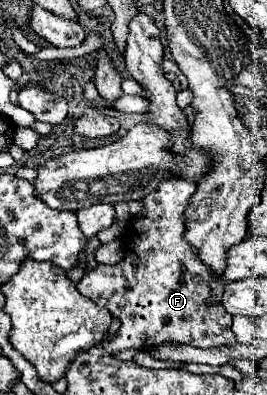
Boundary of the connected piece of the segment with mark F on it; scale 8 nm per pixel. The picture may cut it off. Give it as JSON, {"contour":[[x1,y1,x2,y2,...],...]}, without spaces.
{"contour":[[179,179,179,181,163,181,159,185,157,191,149,193,143,201,145,209,131,217,127,221,127,229,125,229,125,235,123,235,123,251,125,251,125,259,119,263,119,265,97,265,97,269,89,271,83,275,83,279,77,283,77,289,81,291,81,295,89,297,93,303,97,303,99,307,107,307,111,311,111,315,119,317,121,321,121,329,117,331,117,337,111,341,111,343,101,343,101,347,107,351,107,353,119,353,123,349,131,349,131,347,137,347,137,349,149,349,153,345,161,345,161,343,187,343,187,345,193,345,193,347,231,347,237,343,233,331,231,331,231,315,225,311,223,303,211,303,209,297,211,297,211,287,209,287,209,281,213,279,213,271,209,271,209,267,205,267,205,263,201,263,201,259,197,259,197,253,193,251,193,247,189,247,189,243,185,243,185,209,189,207,189,199,193,197,193,191,197,189,195,183,187,181,187,179]]}

